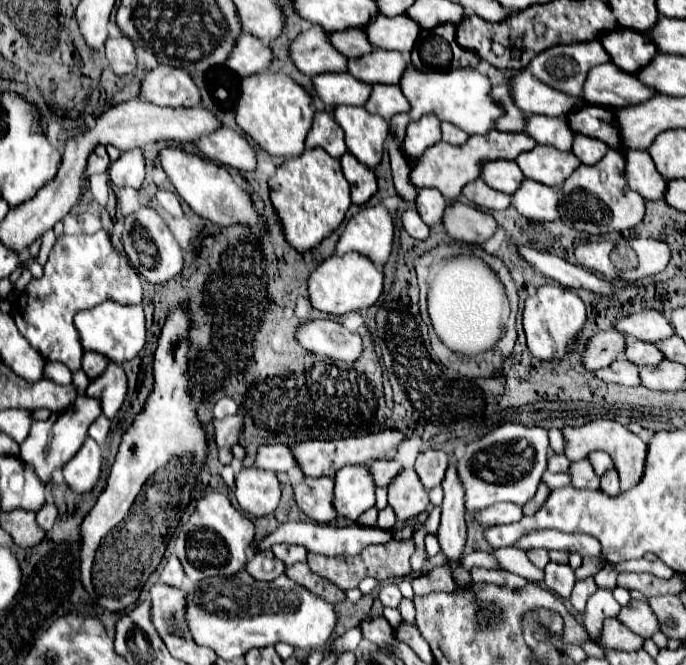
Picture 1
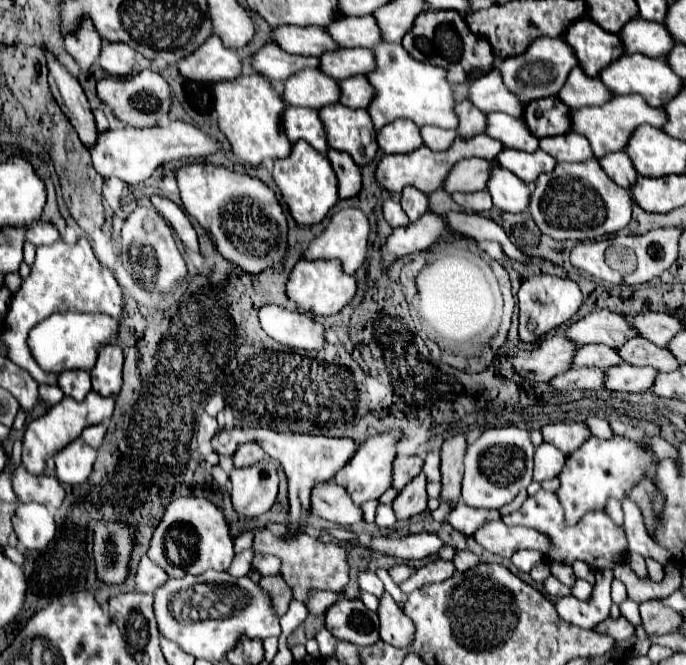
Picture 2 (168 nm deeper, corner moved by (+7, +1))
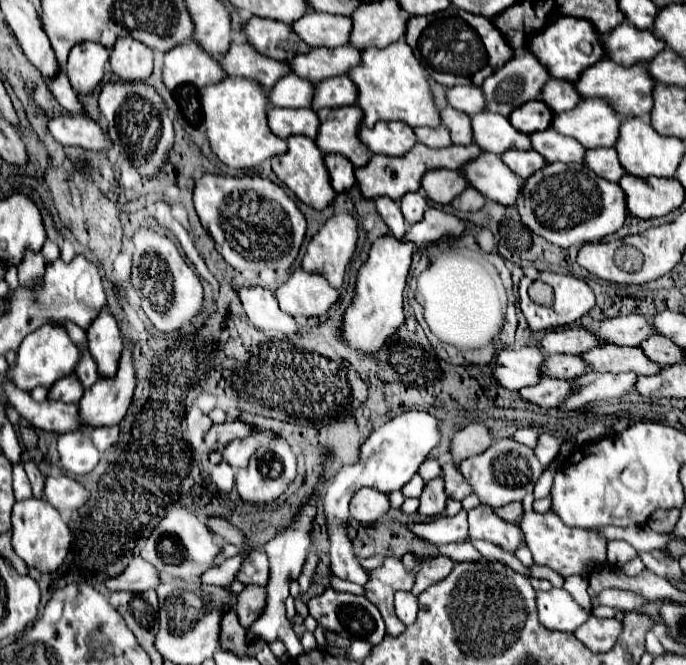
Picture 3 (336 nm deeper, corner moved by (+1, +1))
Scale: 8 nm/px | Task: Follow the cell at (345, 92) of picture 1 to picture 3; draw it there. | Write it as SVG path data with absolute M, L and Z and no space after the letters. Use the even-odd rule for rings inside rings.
M293 74L283 76L275 88L269 90L269 102L279 108L311 108L313 84L305 78L295 78Z

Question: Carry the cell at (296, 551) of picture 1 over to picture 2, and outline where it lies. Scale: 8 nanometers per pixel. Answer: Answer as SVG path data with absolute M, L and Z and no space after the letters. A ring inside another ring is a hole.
M255 554L253 558L253 568L257 568L261 572L261 576L271 576L271 574L279 574L281 570L281 560L277 556L271 554Z

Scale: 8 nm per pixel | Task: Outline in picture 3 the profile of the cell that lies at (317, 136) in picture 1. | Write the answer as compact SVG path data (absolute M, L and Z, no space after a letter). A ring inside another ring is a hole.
M271 108L267 112L267 124L271 132L279 138L289 138L291 134L303 134L315 138L319 130L319 120L315 118L315 112L311 108L299 108L299 110Z

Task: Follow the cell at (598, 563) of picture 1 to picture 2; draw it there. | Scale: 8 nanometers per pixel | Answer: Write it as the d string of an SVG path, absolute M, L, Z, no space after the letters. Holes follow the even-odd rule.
M553 562L551 564L551 574L559 580L559 582L563 582L565 586L569 586L569 588L573 588L573 584L575 584L575 574L573 574L573 568L571 566L565 566L565 564L557 564L557 562Z

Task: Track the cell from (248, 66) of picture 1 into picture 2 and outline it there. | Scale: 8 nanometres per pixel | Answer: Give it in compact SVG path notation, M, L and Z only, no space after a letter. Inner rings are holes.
M219 36L209 38L205 46L179 62L183 78L195 82L233 80L241 74L241 60L235 50L227 48Z

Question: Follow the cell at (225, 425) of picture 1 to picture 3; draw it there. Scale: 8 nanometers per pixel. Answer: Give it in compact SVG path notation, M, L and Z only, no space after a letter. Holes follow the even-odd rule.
M189 408L185 412L185 418L183 418L183 438L191 444L191 446L199 446L203 442L203 434L211 428L211 420L209 416L201 414L201 410L198 408Z

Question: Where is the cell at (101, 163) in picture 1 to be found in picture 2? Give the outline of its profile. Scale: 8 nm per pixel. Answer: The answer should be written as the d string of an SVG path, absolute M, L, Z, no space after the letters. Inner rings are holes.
M51 54L47 60L47 66L49 66L49 86L57 104L75 126L83 146L91 150L97 144L97 124L81 84Z

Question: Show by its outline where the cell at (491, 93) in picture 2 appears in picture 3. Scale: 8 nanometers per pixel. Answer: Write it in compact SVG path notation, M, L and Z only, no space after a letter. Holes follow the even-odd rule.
M451 86L445 88L447 104L455 110L461 110L465 114L477 114L483 110L483 94L479 86Z

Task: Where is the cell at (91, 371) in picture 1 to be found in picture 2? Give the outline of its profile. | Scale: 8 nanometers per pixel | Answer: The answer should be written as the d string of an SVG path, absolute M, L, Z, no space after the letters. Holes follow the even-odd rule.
M65 370L59 374L59 386L63 388L65 396L75 400L83 400L91 392L91 374L87 370Z

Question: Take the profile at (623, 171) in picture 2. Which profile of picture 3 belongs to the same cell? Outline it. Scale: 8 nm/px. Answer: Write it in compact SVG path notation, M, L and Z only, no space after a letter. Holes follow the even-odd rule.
M613 148L585 150L583 166L609 182L619 182L619 178L625 174L623 166L619 166L619 158L617 158Z

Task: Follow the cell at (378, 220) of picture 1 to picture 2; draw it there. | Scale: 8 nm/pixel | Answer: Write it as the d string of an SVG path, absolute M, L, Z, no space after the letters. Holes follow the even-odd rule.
M347 208L347 210L339 210L331 216L329 226L323 230L321 236L317 236L317 240L313 240L305 252L307 260L341 260L341 264L345 266L347 274L355 274L367 258L367 246L369 246L369 232L371 232L371 224L369 218L363 210L359 208Z

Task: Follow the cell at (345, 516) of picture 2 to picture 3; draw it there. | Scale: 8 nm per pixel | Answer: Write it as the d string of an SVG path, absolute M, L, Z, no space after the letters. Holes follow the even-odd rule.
M361 488L351 500L351 516L359 522L375 522L383 518L391 508L387 494L371 488Z

